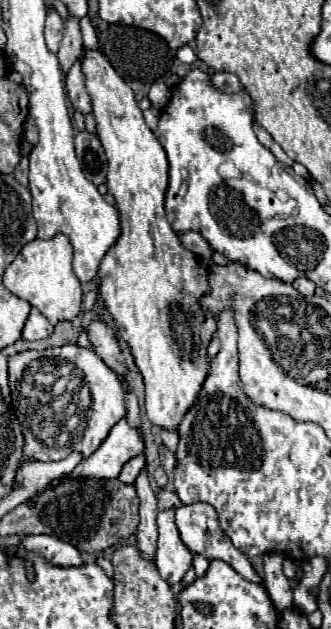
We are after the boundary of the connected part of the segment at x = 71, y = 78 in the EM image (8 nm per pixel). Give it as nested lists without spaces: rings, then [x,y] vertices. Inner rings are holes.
[[[76,62],[70,68],[70,74],[66,76],[66,90],[68,90],[68,98],[74,106],[74,110],[78,110],[80,114],[92,112],[92,104],[90,104],[90,96],[86,92],[86,86],[84,86],[84,74],[80,70],[80,62]]]

